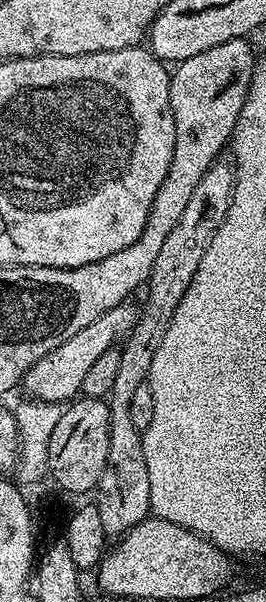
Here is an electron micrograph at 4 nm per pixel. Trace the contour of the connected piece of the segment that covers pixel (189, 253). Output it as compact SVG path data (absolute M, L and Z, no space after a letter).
M215 160L209 171L205 171L201 183L197 183L193 195L189 195L189 203L185 203L185 212L181 214L181 219L177 219L177 227L173 227L173 231L169 231L169 236L165 238L165 244L161 246L157 260L153 262L153 271L145 286L147 298L144 299L143 305L141 304L137 323L119 349L121 363L117 363L117 379L113 379L109 394L109 459L105 459L105 471L101 471L97 486L101 523L111 539L122 537L151 513L149 467L145 467L143 434L137 427L133 427L131 404L133 395L137 395L137 391L144 388L148 380L153 367L153 355L157 355L157 347L161 347L161 339L165 339L169 323L173 323L173 315L193 279L197 263L205 253L205 247L211 242L231 206L235 166L230 160L223 160Z

